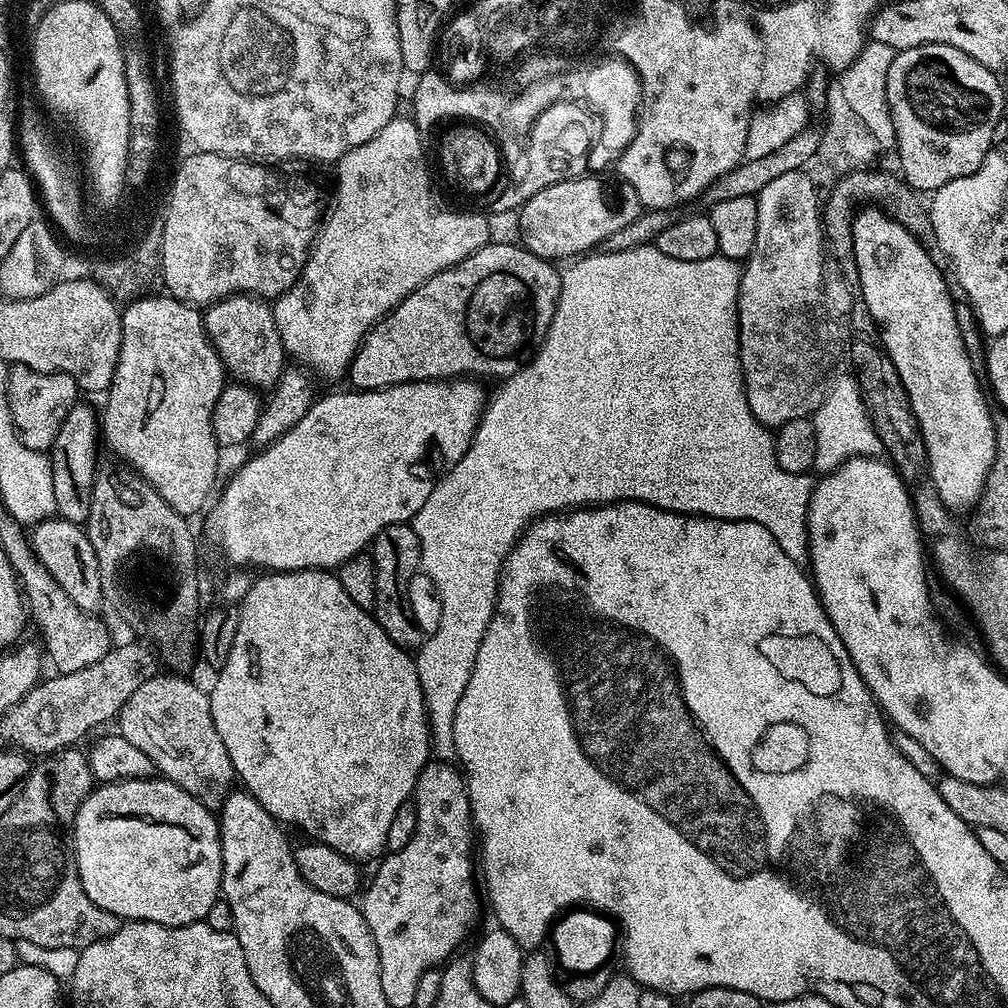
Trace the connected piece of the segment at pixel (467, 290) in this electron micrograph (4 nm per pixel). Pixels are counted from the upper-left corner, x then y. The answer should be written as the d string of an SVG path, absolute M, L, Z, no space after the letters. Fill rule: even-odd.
M489 242L479 248L474 254L467 256L462 262L434 274L422 286L418 286L405 298L405 300L393 308L387 316L383 316L379 322L364 335L360 348L354 354L352 365L349 366L346 376L352 379L351 387L356 390L375 390L377 388L390 388L394 384L405 384L415 380L454 380L457 378L485 378L484 376L500 376L507 378L518 369L523 368L540 348L541 342L546 338L550 330L550 322L554 318L554 310L558 306L560 297L560 277L557 265L551 260L543 260L542 257L529 252L527 248L516 244L496 244Z

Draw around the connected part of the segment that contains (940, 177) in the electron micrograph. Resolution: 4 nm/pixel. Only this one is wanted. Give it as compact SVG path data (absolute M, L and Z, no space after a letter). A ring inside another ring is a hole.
M923 44L895 53L886 81L886 94L896 131L894 148L896 152L900 151L899 171L904 183L915 188L917 193L931 194L946 186L946 182L974 174L974 170L982 166L994 147L994 126L998 126L1005 115L1004 88L1000 79L997 73L982 66L982 62L974 62L970 54L954 50L954 46Z

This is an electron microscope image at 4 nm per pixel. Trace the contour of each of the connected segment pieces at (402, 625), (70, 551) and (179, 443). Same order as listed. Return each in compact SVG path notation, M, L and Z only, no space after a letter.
M411 523L386 526L372 541L370 555L376 565L376 602L374 607L376 621L399 648L419 649L426 639L426 632L420 629L419 622L412 617L412 600L408 597L408 587L412 584L412 575L420 568L418 534L412 529Z
M53 518L35 525L31 529L30 539L34 554L42 562L42 566L50 570L54 582L58 582L58 586L62 586L62 590L70 594L74 606L89 614L99 613L100 604L105 603L102 594L102 574L98 574L98 558L94 554L94 546L90 546L87 531L69 520Z
M149 294L125 303L120 313L120 325L122 342L118 366L106 393L108 405L104 412L102 408L103 441L112 447L114 455L121 456L116 458L154 486L175 512L192 518L200 507L203 509L209 503L208 494L212 487L213 490L217 487L216 471L220 468L222 449L214 438L212 415L218 394L222 394L226 383L224 364L204 329L201 309L184 304L173 296Z

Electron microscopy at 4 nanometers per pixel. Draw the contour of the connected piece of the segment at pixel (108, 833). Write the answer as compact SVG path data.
M120 780L117 784L93 787L76 811L72 846L82 890L86 890L94 906L110 910L121 921L145 920L181 928L184 924L203 921L210 906L221 899L222 846L217 817L187 790L169 780Z

